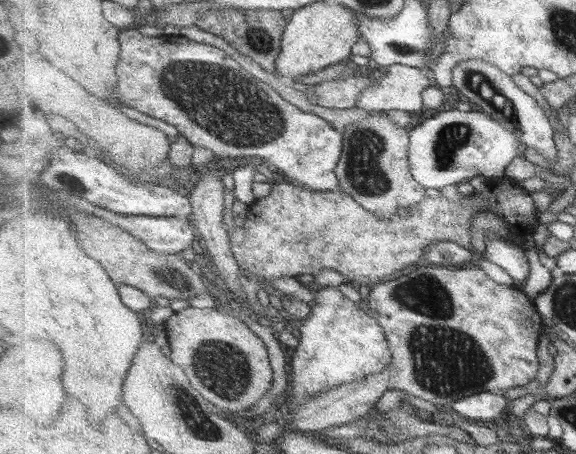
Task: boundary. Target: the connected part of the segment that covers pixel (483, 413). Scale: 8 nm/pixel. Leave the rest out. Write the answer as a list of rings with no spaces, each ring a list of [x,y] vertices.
[[[487,392],[463,398],[452,404],[451,408],[472,422],[496,423],[509,403],[510,401],[499,392]]]

